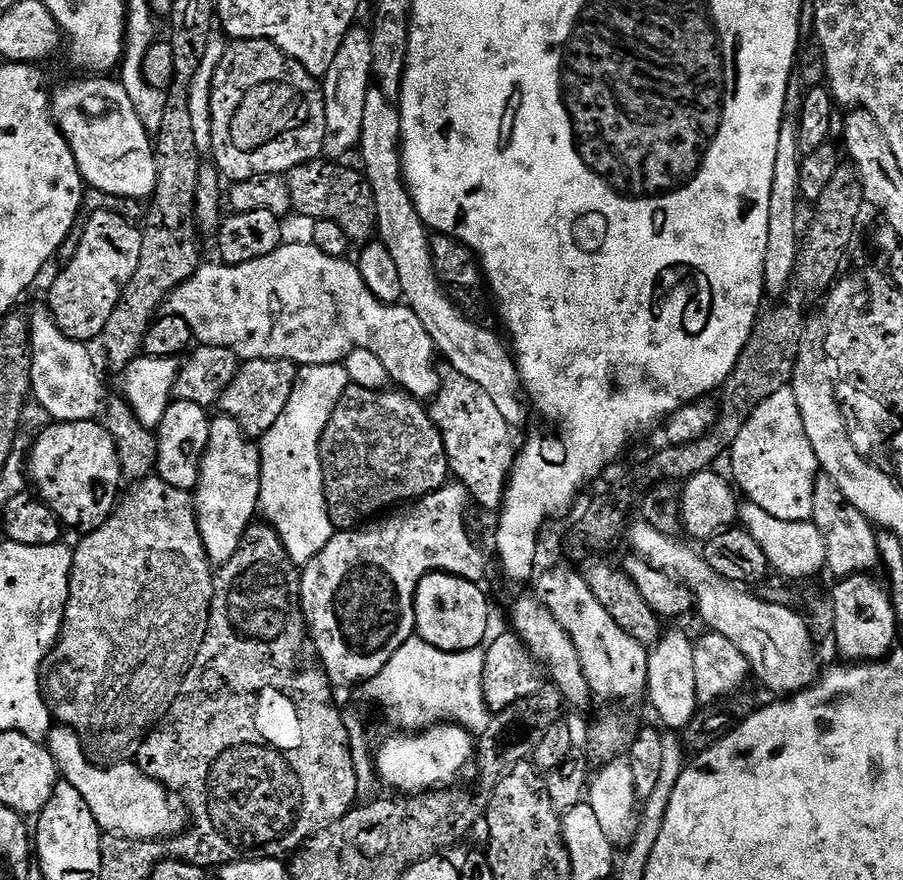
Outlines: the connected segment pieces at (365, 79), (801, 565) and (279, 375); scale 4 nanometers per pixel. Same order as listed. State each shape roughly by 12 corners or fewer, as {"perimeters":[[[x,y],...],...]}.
{"perimeters":[[[372,33],[344,35],[322,78],[332,162],[359,145]],[[756,503],[739,521],[786,578],[827,567],[826,542],[812,521],[783,522]],[[250,360],[218,405],[250,438],[282,418],[298,379],[289,360]]]}

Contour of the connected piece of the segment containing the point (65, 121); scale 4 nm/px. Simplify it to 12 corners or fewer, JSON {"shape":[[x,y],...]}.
{"shape":[[119,79],[51,93],[89,189],[147,201],[153,137]]}

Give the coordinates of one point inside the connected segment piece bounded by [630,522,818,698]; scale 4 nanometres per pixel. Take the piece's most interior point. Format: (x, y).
(777, 642)

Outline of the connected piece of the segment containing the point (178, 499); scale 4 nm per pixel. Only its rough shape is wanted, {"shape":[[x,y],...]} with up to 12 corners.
{"shape":[[156,474],[75,545],[42,691],[135,761],[216,597],[193,493]]}

